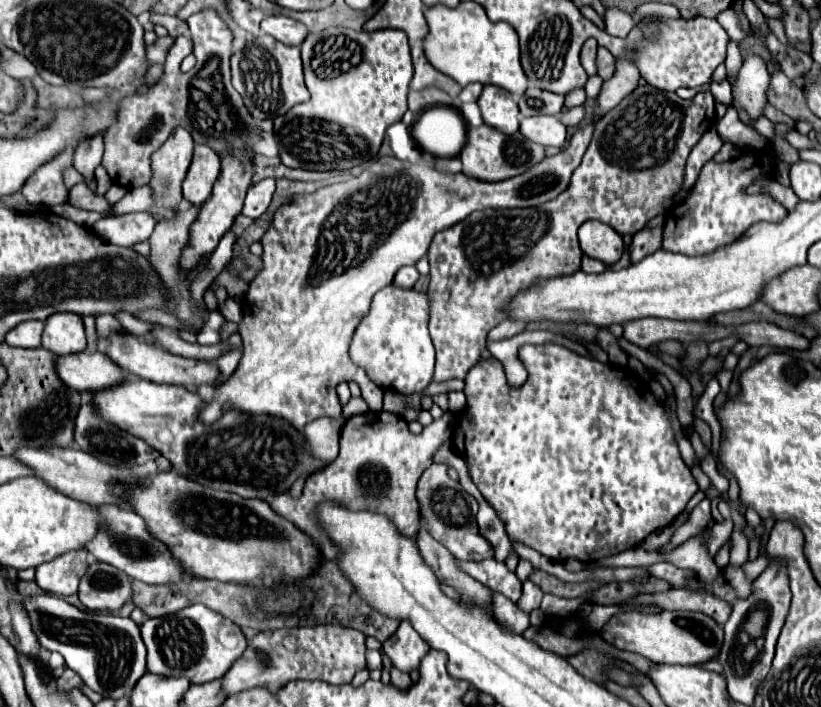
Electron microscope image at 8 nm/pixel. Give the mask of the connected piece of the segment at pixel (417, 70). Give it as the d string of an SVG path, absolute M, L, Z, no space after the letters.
M414 43L412 45L412 63L414 63L414 77L410 81L410 89L418 91L418 89L424 89L424 87L436 85L442 91L446 91L450 97L458 97L458 93L460 93L462 87L452 77L436 71L428 63L428 59L424 57L424 51L422 51L422 45L420 43Z

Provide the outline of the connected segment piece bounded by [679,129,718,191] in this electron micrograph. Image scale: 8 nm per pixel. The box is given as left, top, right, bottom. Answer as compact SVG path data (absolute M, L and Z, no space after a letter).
M710 129L708 133L704 133L702 141L692 149L688 161L686 161L686 173L684 173L684 179L682 179L682 186L679 191L688 190L694 185L702 165L706 161L710 161L714 155L718 153L718 135L714 129Z

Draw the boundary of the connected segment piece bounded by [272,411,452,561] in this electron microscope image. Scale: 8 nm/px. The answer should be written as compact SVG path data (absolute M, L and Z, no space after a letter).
M370 411L350 417L340 435L340 453L336 461L306 479L300 499L278 495L272 501L272 509L308 533L326 561L334 561L338 557L338 549L316 521L314 509L322 501L336 501L346 509L382 513L396 525L398 533L416 539L420 529L418 501L414 495L416 483L420 475L432 465L438 447L450 439L450 421L452 417L440 417L438 421L432 421L428 427L424 427L420 435L412 435L408 431L408 423L394 413Z

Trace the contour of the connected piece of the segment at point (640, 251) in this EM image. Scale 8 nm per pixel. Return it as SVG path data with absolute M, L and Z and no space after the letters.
M662 227L660 229L642 229L632 235L630 243L630 263L638 263L646 255L652 255L662 245Z

